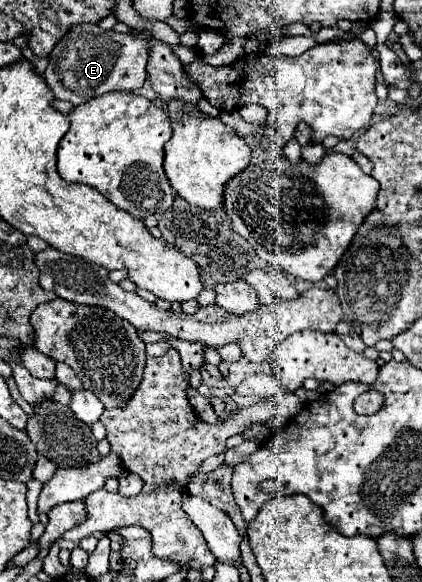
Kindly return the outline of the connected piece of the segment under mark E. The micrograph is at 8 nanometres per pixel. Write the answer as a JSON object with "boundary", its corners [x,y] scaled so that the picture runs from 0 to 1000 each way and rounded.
{"boundary":[[[178,41],[116,93],[116,113],[102,134],[130,168],[164,172],[173,182],[263,155],[325,158],[348,137],[344,117],[358,93],[358,69],[363,62],[344,52],[310,48],[301,58],[277,58],[268,52],[244,52],[230,41]]]}

